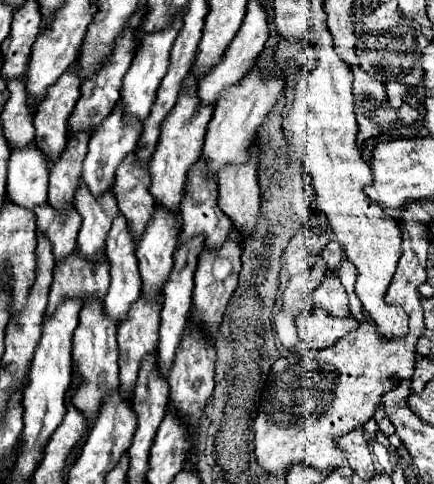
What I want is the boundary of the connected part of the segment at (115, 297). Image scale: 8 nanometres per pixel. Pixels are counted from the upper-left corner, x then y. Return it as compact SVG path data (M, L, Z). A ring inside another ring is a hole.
M122 213L116 215L116 219L112 221L112 229L108 233L108 239L106 239L106 255L108 255L108 261L110 261L110 275L112 275L112 281L110 281L110 289L108 289L108 295L104 297L104 307L106 307L106 313L120 321L124 319L124 315L128 313L130 305L140 297L142 293L142 285L140 285L140 269L138 269L138 259L136 259L136 243L134 243L134 237L130 233L130 227L128 227L128 221Z

